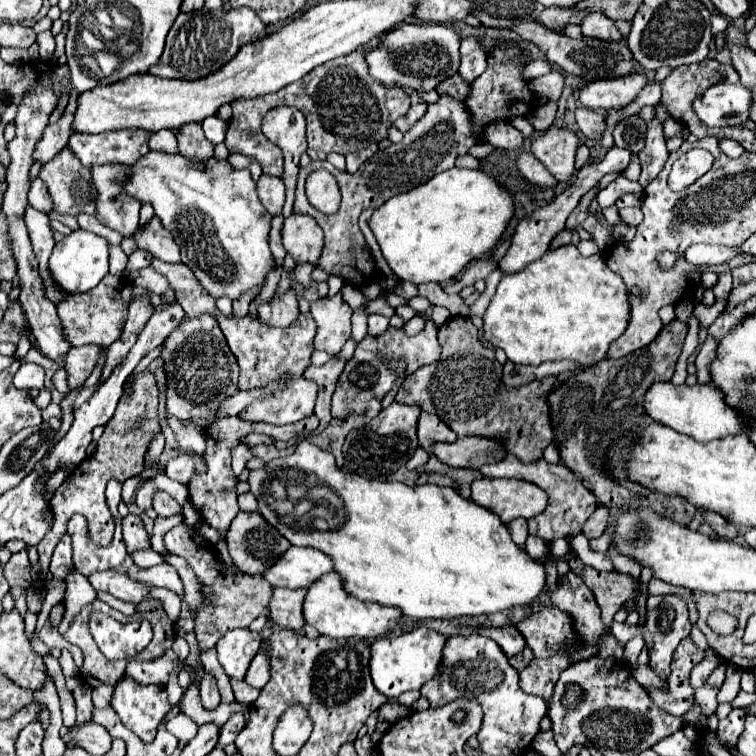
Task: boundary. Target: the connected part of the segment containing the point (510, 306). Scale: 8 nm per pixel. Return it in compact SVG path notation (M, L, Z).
M569 244L549 250L525 270L503 276L485 316L485 338L503 348L517 364L539 366L549 360L573 360L593 366L607 356L609 346L627 330L631 320L629 292L601 254L581 256Z

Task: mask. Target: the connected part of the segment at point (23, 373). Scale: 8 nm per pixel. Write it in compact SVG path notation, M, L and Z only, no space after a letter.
M23 364L15 374L15 388L19 390L41 390L45 388L45 370L39 364Z

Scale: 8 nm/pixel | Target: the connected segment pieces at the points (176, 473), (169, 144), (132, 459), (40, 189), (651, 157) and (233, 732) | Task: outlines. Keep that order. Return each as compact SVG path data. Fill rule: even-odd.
M181 454L169 460L165 468L165 474L181 484L187 484L191 474L195 472L203 472L203 460L199 460L199 454Z
M159 130L153 132L149 138L149 148L151 150L163 150L163 152L177 152L177 140L171 130Z
M141 372L139 376L135 376L131 380L127 392L123 392L113 418L107 422L105 432L103 432L101 440L97 442L97 450L87 460L83 460L79 466L75 466L71 476L55 490L53 498L49 501L49 507L54 516L53 528L51 528L49 536L43 538L37 546L39 561L31 565L34 581L49 582L52 580L53 576L49 572L49 560L67 530L69 516L84 515L87 526L89 526L89 538L93 544L107 546L111 542L113 530L115 530L113 516L109 512L105 498L95 498L95 496L105 496L107 480L111 480L111 478L127 480L127 478L131 478L131 474L139 476L143 472L143 456L149 448L149 442L153 440L155 434L161 432L157 408L159 408L159 386L157 386L155 374Z
M35 178L31 182L31 190L29 190L29 204L35 208L35 210L41 210L41 212L51 212L51 196L47 192L47 186Z
M661 104L655 108L655 118L647 122L647 132L645 132L645 148L637 154L641 160L641 178L639 182L647 186L665 166L669 152L665 146L665 134L663 134L663 124L669 120L669 110Z
M233 714L233 716L221 726L221 732L219 732L219 746L225 748L227 744L233 744L243 726L245 726L243 714Z

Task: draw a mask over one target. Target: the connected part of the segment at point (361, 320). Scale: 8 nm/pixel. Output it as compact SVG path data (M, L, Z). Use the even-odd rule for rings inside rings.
M363 308L353 312L353 334L351 338L359 344L367 336L367 316L363 314Z

